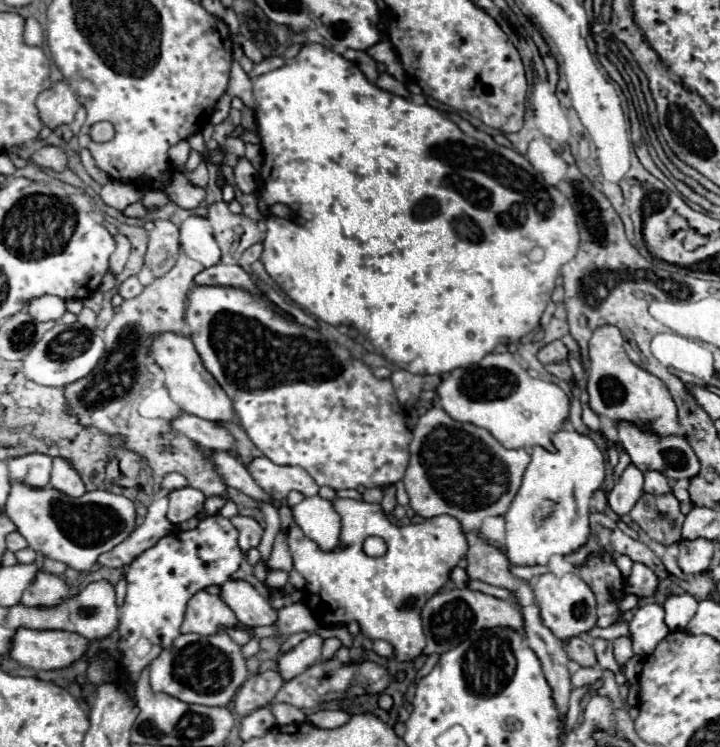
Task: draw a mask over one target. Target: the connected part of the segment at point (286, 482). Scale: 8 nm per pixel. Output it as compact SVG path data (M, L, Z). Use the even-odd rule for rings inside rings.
M258 457L248 467L254 481L276 501L284 501L290 491L300 491L304 497L318 493L318 485L300 467L278 467L266 457Z

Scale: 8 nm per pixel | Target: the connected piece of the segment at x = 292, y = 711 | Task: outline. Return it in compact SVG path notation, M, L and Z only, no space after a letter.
M274 703L274 717L276 717L278 725L306 721L306 715L298 707L288 705L288 703Z

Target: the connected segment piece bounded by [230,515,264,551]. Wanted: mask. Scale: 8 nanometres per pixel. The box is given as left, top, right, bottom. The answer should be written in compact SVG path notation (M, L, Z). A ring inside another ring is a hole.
M236 515L236 517L232 517L230 521L232 521L232 525L240 531L238 543L240 543L240 549L242 549L242 551L248 551L248 549L254 549L254 547L260 545L260 539L262 539L262 533L264 533L264 531L262 531L262 527L260 527L254 519Z

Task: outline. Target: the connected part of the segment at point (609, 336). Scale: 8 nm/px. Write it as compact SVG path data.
M614 325L598 327L588 341L588 355L590 365L586 391L590 395L590 407L594 413L604 415L612 421L630 419L632 423L642 423L644 427L652 427L656 435L672 435L678 431L676 405L666 385L658 377L654 377L652 373L644 371L642 367L634 365L628 359L622 347L622 335L618 327Z

